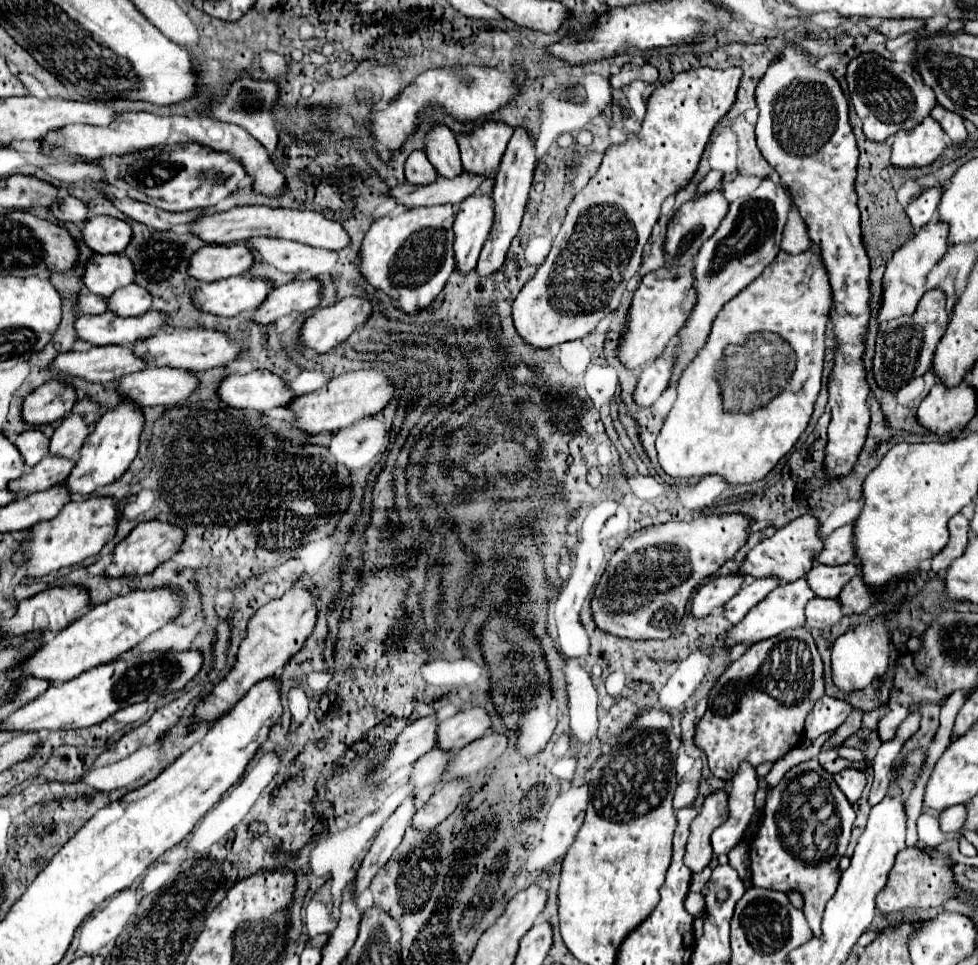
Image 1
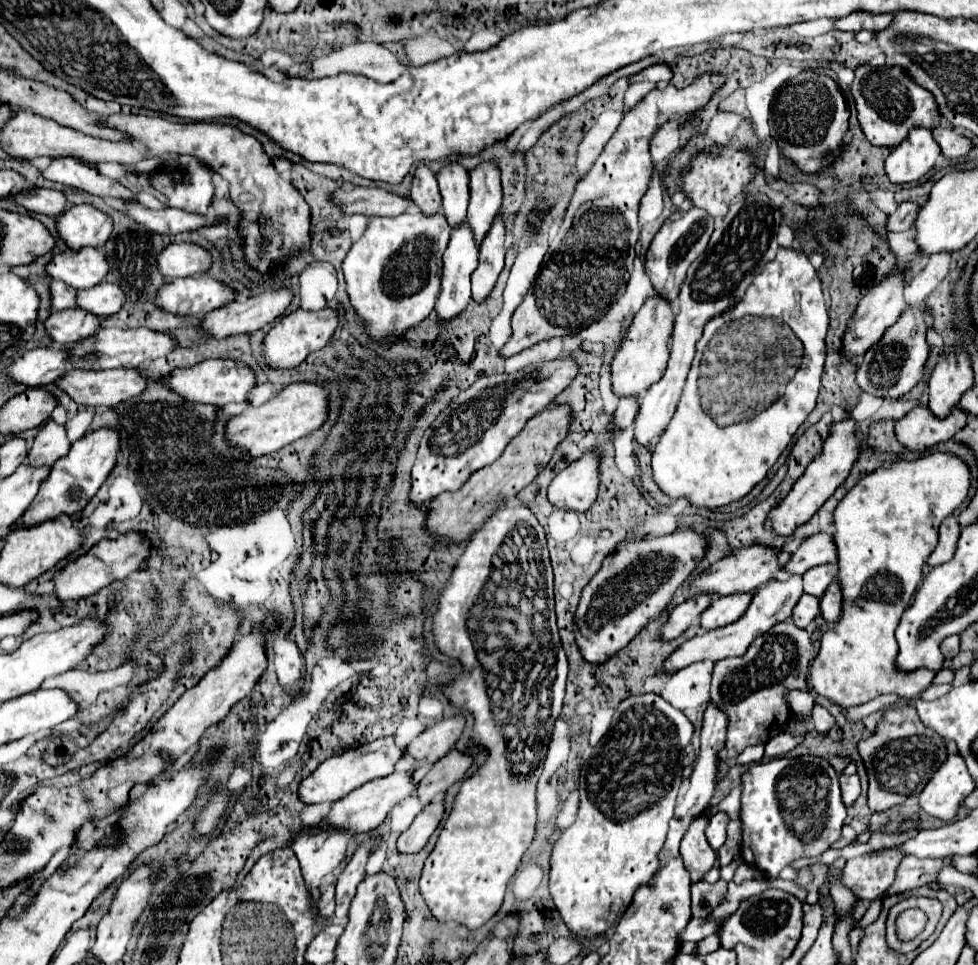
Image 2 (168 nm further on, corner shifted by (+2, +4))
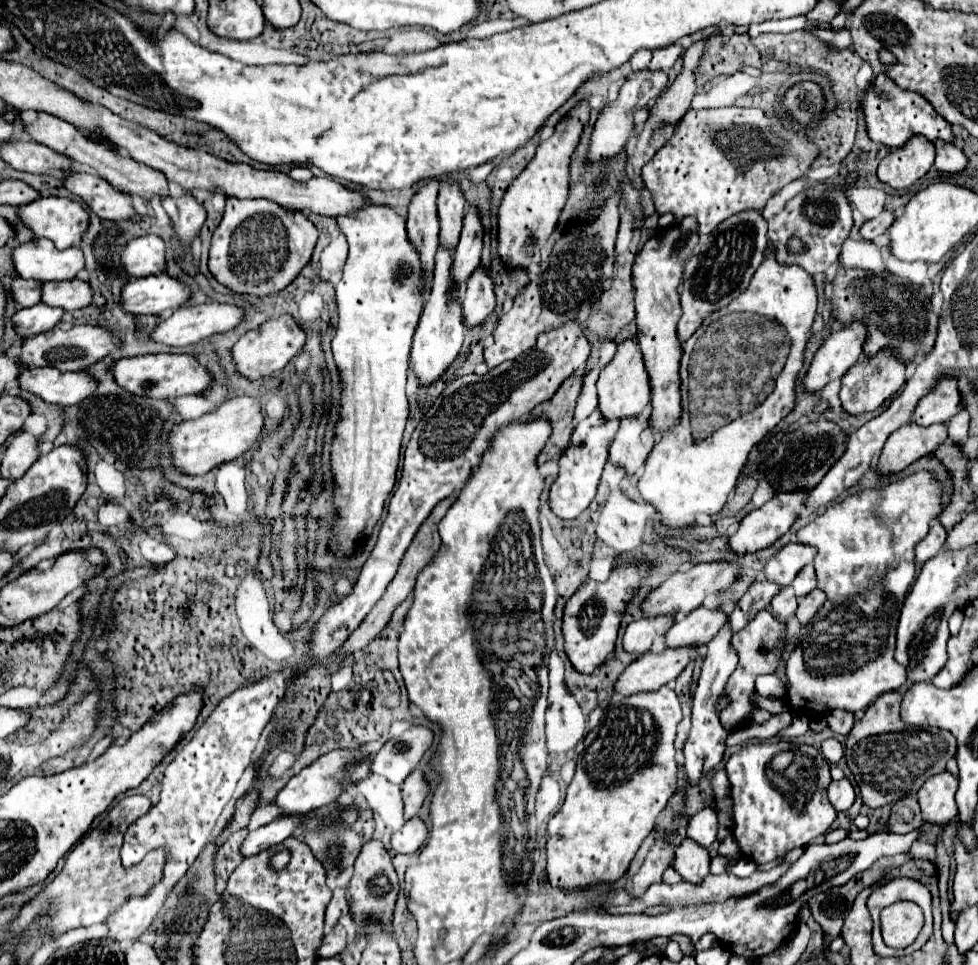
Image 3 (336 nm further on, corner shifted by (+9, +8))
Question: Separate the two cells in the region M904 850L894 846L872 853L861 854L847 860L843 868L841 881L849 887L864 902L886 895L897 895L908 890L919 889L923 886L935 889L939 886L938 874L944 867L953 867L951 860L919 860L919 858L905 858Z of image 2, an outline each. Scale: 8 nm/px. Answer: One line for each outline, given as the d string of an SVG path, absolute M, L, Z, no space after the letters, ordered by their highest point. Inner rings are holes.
M897 846L861 854L846 861L841 881L864 902L886 897L905 855L904 850Z
M904 858L897 868L895 882L887 895L897 895L908 890L923 886L935 889L939 886L938 874L944 867L953 867L951 860L919 860L919 858Z

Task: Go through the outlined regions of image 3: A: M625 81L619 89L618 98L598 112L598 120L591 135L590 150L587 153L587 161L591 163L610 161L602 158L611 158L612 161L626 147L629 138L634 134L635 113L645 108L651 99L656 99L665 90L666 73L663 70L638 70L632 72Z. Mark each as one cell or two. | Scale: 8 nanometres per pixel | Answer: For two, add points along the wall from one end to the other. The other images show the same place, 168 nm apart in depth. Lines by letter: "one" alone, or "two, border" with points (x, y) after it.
A: one

